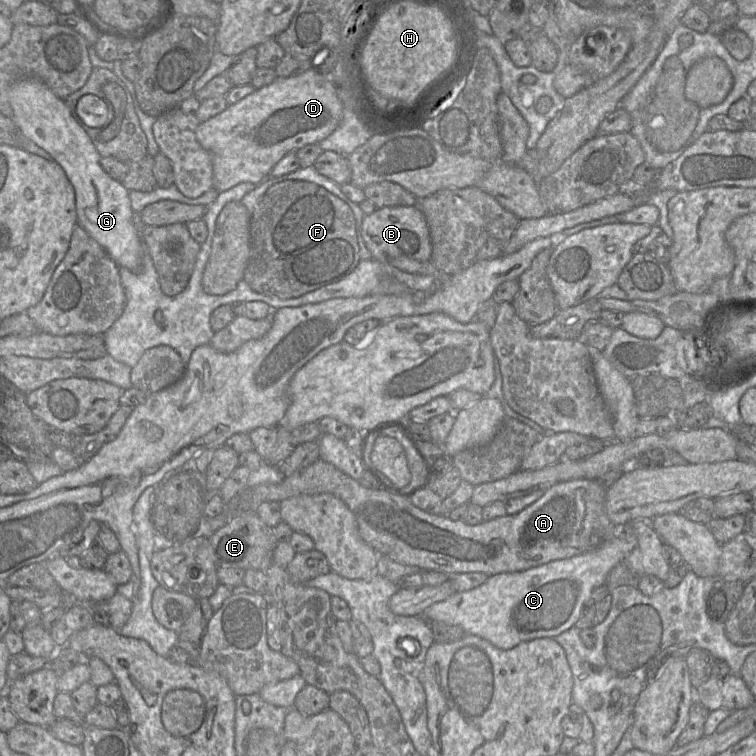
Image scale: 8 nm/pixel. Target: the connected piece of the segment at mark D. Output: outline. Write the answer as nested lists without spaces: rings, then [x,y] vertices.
[[[312,68],[297,76],[277,76],[272,83],[228,105],[223,112],[200,123],[196,129],[198,142],[212,158],[213,188],[220,193],[242,182],[260,184],[286,154],[296,152],[308,144],[318,144],[332,134],[341,122],[343,108],[334,83]]]

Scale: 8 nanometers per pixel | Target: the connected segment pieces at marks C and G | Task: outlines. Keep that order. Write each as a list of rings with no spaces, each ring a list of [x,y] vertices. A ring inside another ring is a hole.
[[[626,529],[624,536],[606,540],[591,551],[524,571],[489,576],[482,585],[469,591],[455,592],[448,599],[428,607],[421,616],[429,622],[442,621],[450,625],[460,626],[466,634],[483,638],[502,650],[512,649],[524,641],[537,638],[554,638],[575,626],[592,591],[605,585],[609,572],[616,565],[625,562],[626,557],[635,548],[636,544],[635,536]]]
[[[28,78],[14,83],[9,91],[9,102],[13,110],[12,121],[27,139],[51,155],[66,173],[75,191],[77,225],[80,225],[120,267],[138,271],[143,262],[145,245],[140,235],[140,221],[132,210],[129,190],[111,178],[101,167],[101,156],[86,131],[76,122],[65,100],[56,96],[42,81]]]

